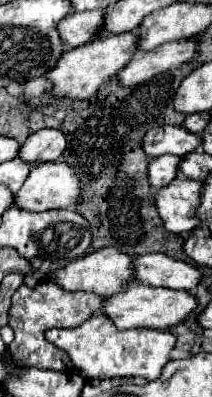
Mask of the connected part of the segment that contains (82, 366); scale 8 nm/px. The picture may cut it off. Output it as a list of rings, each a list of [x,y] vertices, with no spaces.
[[[93,314],[81,326],[71,330],[47,330],[45,338],[57,348],[65,350],[73,366],[87,380],[107,380],[121,376],[139,376],[145,380],[155,380],[159,378],[163,366],[169,362],[169,352],[175,346],[175,336],[167,330],[131,328],[121,332],[103,314]]]

